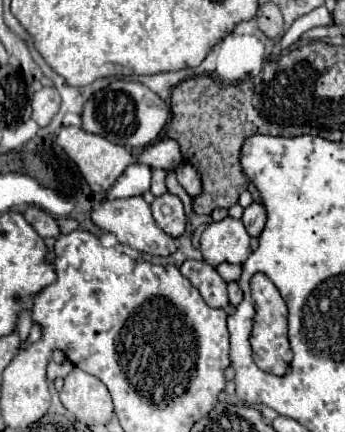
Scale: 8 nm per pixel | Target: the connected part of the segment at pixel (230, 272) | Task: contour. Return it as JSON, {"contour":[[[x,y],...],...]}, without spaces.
{"contour":[[[223,263],[217,267],[217,271],[221,273],[221,277],[225,281],[237,281],[239,275],[241,275],[241,265],[229,265],[229,263]]]}

